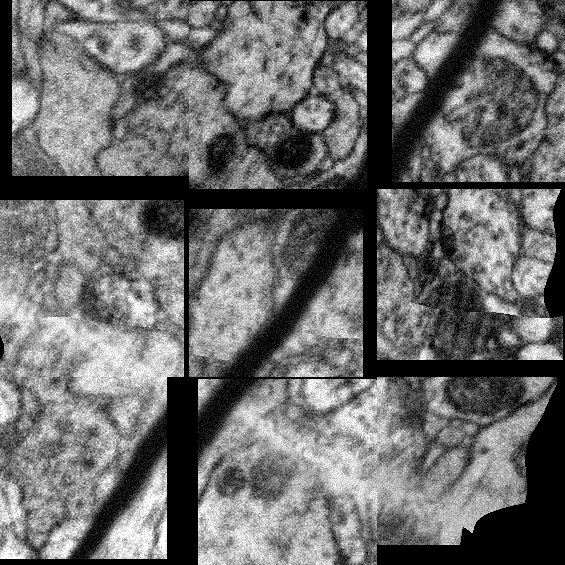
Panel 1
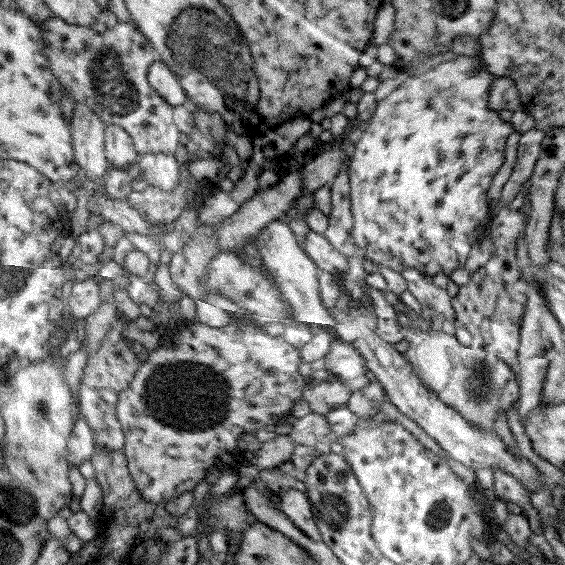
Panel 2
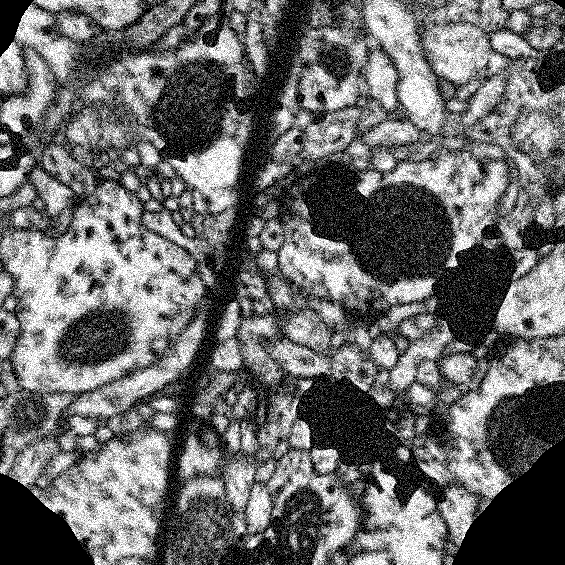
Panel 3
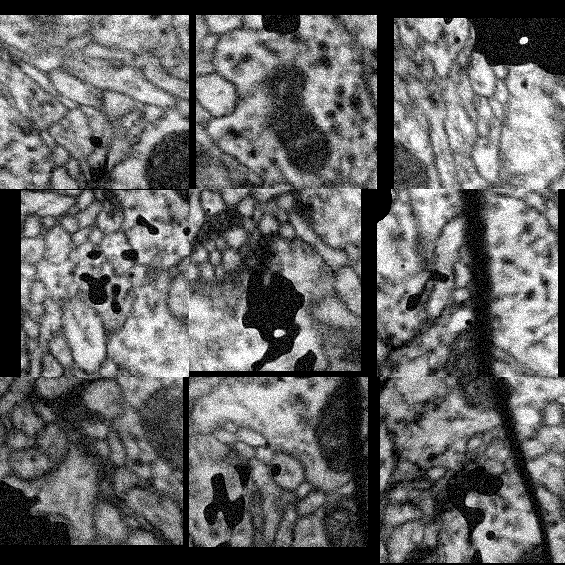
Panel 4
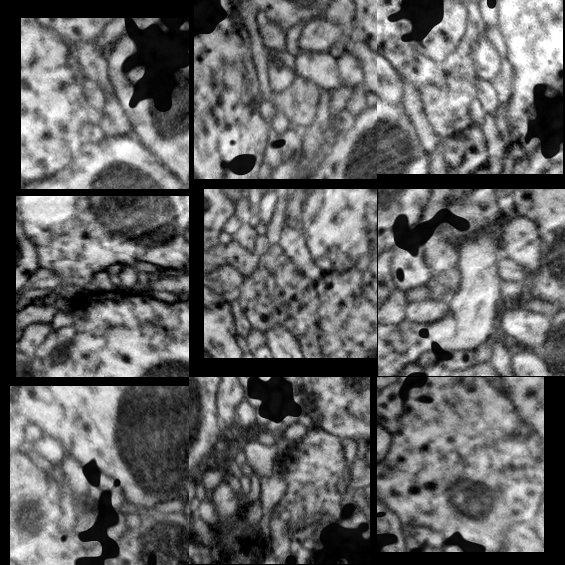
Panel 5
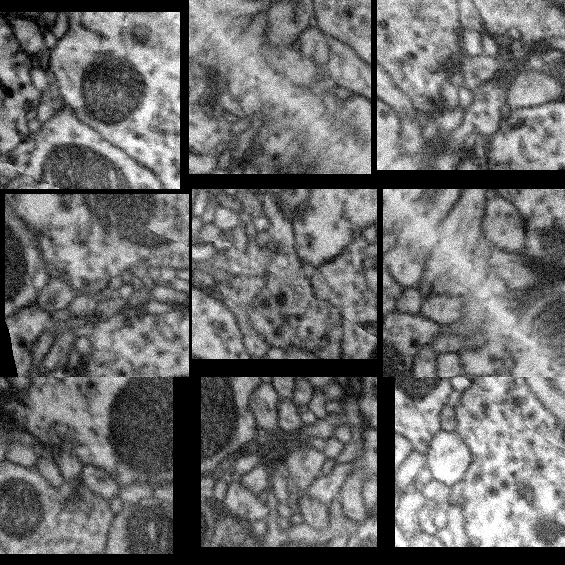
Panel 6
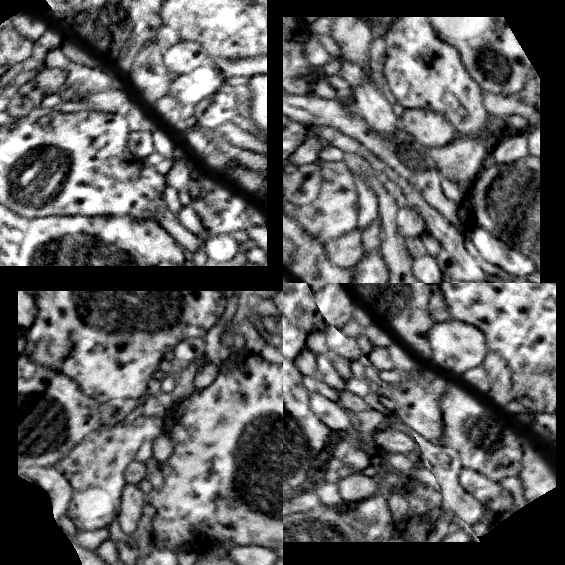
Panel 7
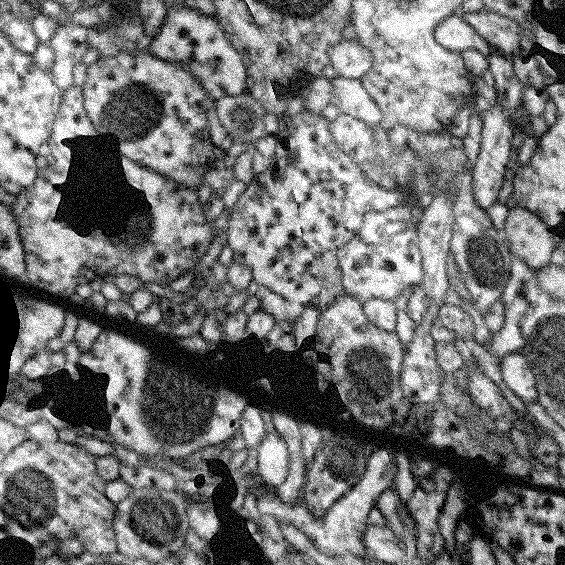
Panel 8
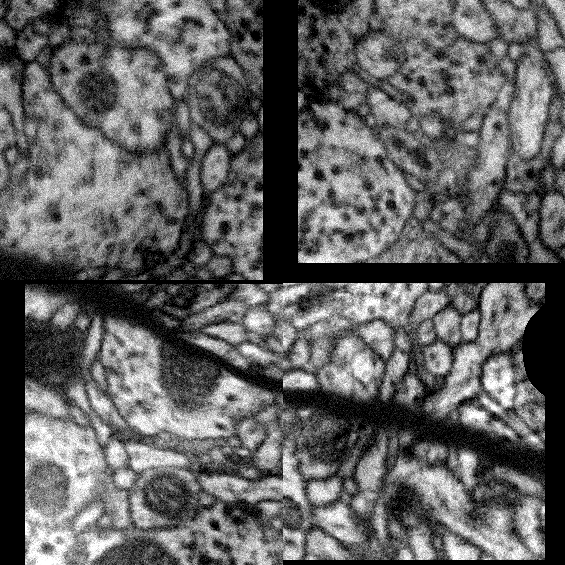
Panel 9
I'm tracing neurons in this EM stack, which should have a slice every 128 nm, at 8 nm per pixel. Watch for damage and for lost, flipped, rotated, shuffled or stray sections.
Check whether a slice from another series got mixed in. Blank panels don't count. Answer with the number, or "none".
1

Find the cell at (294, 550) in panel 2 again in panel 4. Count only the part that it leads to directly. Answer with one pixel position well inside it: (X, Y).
(139, 21)

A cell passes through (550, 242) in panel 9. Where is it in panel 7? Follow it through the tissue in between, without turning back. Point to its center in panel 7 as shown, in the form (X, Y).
(430, 128)

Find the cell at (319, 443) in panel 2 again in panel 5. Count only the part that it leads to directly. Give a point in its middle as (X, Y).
(301, 101)

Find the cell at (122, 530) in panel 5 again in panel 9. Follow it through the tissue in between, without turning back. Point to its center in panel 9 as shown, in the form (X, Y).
(61, 467)

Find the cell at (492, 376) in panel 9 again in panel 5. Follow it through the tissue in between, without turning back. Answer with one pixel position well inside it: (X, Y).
(530, 390)

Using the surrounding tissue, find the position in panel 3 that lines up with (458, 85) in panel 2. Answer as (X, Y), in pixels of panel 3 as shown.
(26, 368)

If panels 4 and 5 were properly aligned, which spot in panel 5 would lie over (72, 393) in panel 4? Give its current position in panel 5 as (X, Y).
(472, 242)

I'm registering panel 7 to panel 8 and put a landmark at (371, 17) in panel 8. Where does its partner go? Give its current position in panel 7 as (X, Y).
(188, 2)

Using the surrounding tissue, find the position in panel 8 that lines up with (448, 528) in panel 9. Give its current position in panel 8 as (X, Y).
(448, 519)

